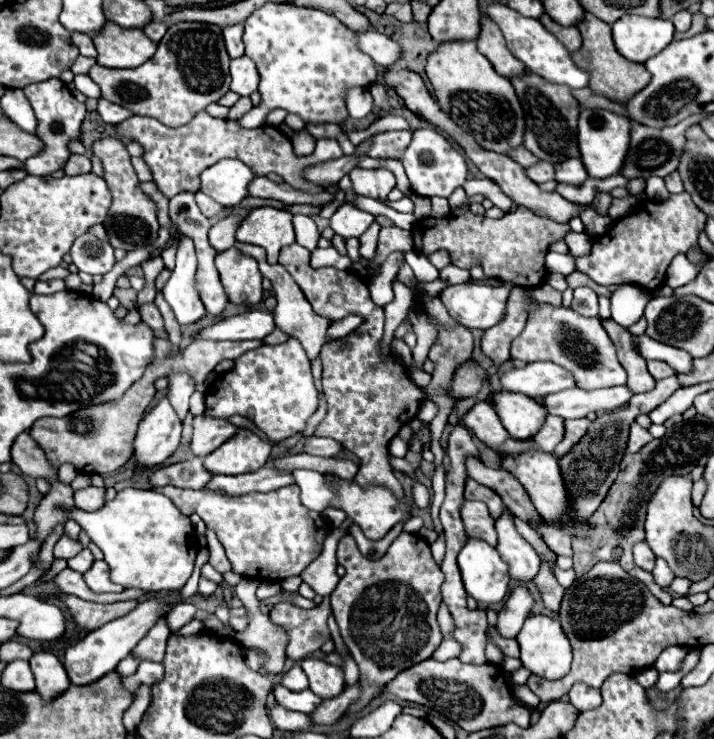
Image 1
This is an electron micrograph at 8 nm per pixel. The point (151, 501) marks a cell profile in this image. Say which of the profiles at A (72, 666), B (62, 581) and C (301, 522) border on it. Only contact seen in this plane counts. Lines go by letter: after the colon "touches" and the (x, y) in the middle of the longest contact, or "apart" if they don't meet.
A: touches (159, 593)
B: touches (137, 588)
C: touches (173, 503)

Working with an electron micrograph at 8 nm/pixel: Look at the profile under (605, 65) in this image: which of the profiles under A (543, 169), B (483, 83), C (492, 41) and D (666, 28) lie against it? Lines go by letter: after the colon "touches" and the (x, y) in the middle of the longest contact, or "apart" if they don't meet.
A: apart
B: apart
C: apart
D: touches (619, 52)

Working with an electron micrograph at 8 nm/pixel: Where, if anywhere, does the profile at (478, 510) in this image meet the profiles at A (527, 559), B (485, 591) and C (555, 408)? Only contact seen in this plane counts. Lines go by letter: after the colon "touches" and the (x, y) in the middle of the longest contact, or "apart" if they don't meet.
A: touches (496, 533)
B: touches (483, 540)
C: apart

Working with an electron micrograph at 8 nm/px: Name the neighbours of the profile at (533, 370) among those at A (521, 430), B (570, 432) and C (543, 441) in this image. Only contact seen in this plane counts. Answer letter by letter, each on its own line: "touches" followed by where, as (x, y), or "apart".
A: touches (517, 392)
B: apart
C: apart

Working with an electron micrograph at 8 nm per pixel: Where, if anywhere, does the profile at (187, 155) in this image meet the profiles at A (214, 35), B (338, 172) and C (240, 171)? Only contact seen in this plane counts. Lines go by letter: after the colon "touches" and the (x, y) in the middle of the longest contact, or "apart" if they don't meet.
A: touches (166, 124)
B: touches (316, 165)
C: touches (226, 158)

